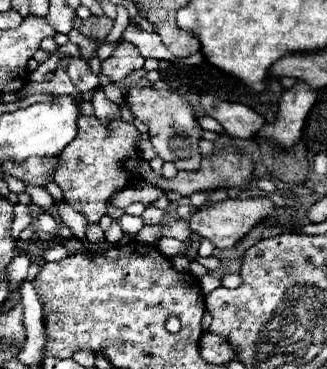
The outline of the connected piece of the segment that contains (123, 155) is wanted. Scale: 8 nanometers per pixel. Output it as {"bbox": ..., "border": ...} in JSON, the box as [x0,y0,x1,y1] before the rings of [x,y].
{"bbox":[53,116,143,222],"border":[[[95,116],[77,118],[77,136],[59,154],[59,166],[55,168],[53,180],[63,190],[63,200],[81,212],[87,222],[99,222],[107,212],[111,198],[129,186],[131,178],[139,176],[143,158],[139,156],[139,144],[143,134],[129,122],[115,118],[109,126],[99,122]]]}

